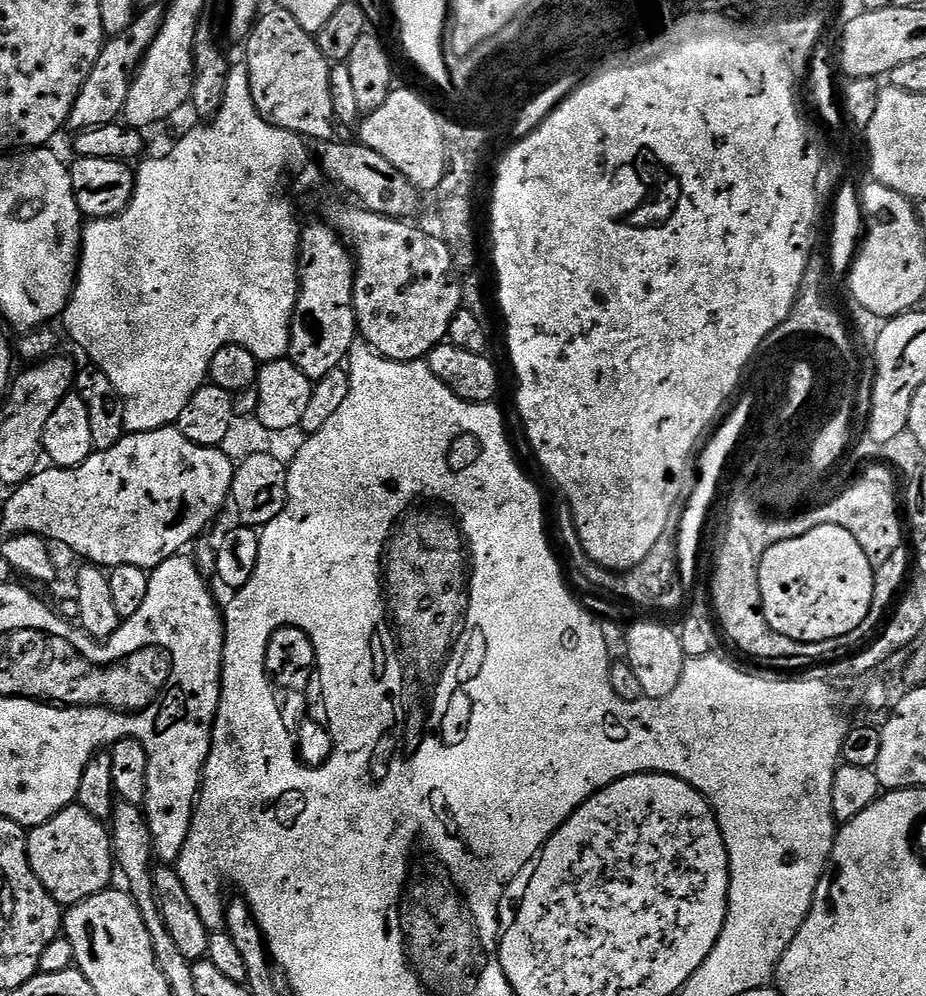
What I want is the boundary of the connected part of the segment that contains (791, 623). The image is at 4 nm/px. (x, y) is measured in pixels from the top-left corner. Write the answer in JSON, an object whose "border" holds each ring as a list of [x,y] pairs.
{"border":[[[823,524],[798,538],[778,542],[764,551],[759,561],[760,593],[766,622],[778,634],[794,642],[818,642],[840,638],[865,621],[874,600],[875,572],[866,550],[858,546],[858,538],[842,526]]]}

